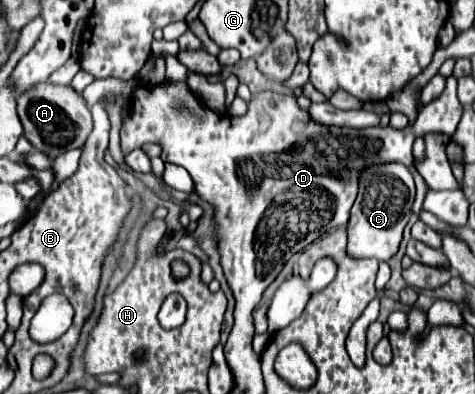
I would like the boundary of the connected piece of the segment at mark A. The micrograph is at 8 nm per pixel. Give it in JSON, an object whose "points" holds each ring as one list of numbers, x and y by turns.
{"points":[[41,82,25,90,17,98,17,114,21,118,25,138,33,144,33,148,45,152,51,160,67,150,81,148,93,126,91,112,81,94,77,94,71,86,55,86,51,82]]}

